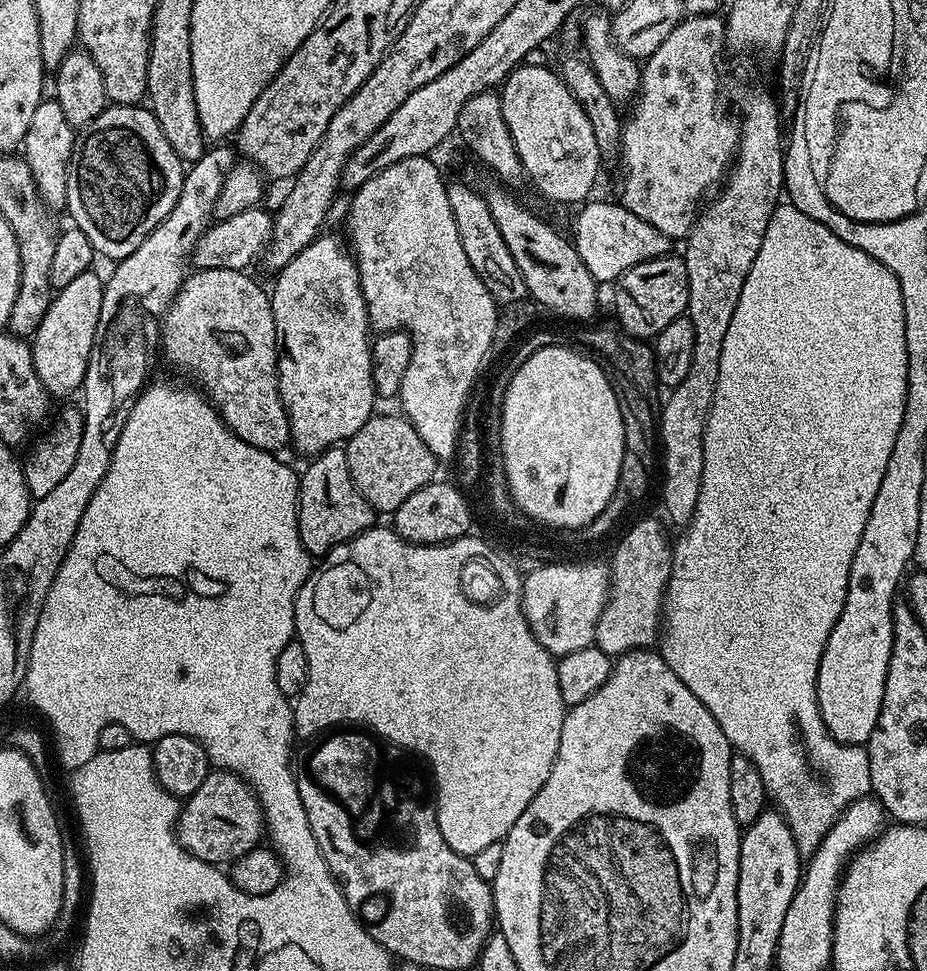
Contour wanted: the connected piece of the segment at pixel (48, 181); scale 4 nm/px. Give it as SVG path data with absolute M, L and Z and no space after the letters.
M54 98L41 100L38 110L34 110L30 130L26 130L22 155L30 166L30 174L34 176L38 194L45 208L49 210L63 209L67 205L68 164L72 160L76 138L77 133L70 126L70 122L66 122L66 114L62 114L62 106L58 106Z

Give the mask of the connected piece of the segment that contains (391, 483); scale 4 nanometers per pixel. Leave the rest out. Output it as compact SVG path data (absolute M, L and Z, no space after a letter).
M373 414L368 421L346 441L348 465L354 486L377 513L391 514L422 486L431 484L437 475L436 455L418 438L418 430L403 415Z

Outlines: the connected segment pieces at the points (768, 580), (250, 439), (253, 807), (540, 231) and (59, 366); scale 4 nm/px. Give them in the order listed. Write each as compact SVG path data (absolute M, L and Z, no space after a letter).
M781 202L781 203L779 203L779 204L777 204L777 206L776 206L776 209L775 209L775 210L774 210L774 214L770 214L770 226L766 226L766 238L762 238L762 246L761 246L761 247L760 247L760 249L759 249L759 250L758 250L758 258L754 258L754 266L750 266L750 274L746 274L746 282L742 282L742 298L738 298L738 306L734 306L734 318L730 318L730 330L726 330L726 342L722 342L722 358L718 358L718 382L717 382L717 383L716 383L716 385L715 385L715 386L714 386L714 398L713 398L713 399L712 399L712 405L711 405L711 406L710 406L710 414L709 414L709 415L708 415L708 425L707 425L707 426L706 426L706 430L705 430L705 431L704 431L704 465L703 465L703 466L702 466L702 490L701 490L701 491L700 491L700 493L699 493L699 494L698 494L698 506L697 506L697 507L696 507L696 509L695 509L695 510L694 510L694 514L693 514L693 515L692 515L692 523L691 523L691 524L689 524L689 525L687 525L687 528L686 528L686 532L688 532L688 536L684 536L684 537L682 537L682 538L681 538L681 540L680 540L680 541L678 541L678 542L677 542L677 541L675 541L675 544L674 544L674 547L673 547L673 550L672 550L672 569L671 569L671 570L670 570L670 578L669 578L669 579L668 579L668 585L667 585L667 586L666 586L666 590L665 590L665 591L664 591L664 607L663 607L663 609L662 609L662 631L661 631L661 633L660 633L660 635L659 635L659 637L658 637L658 651L659 651L659 654L660 654L660 657L662 657L662 659L664 659L664 661L665 661L665 662L666 662L666 666L670 666L670 670L674 670L674 674L678 674L678 678L682 678L682 682L683 682L683 683L684 683L684 685L685 685L685 686L686 686L686 690L690 690L690 694L694 694L694 698L698 698L698 702L702 702L702 706L706 706L706 710L710 710L710 714L711 714L711 715L712 715L712 717L713 717L713 718L714 718L714 722L718 722L718 726L722 726L722 734L726 734L726 738L727 738L727 739L728 739L728 741L730 741L730 743L732 743L732 746L733 746L733 749L735 749L735 751L736 751L736 752L737 752L737 753L739 753L739 755L741 755L741 756L745 756L745 757L746 757L746 758L748 758L748 759L749 759L749 760L750 760L750 762L754 762L754 765L755 765L755 766L757 766L757 768L758 768L758 772L759 772L759 774L761 774L761 776L762 776L762 782L764 782L764 783L765 783L765 790L766 790L766 792L767 792L767 795L768 795L768 796L769 796L769 797L770 797L770 800L771 800L771 803L772 803L772 804L773 804L773 802L774 802L774 803L776 803L776 804L777 804L777 805L776 805L776 804L773 804L773 805L775 805L775 807L776 807L776 808L777 808L777 809L778 809L778 811L779 811L779 813L780 813L780 815L781 815L781 816L783 816L783 818L784 818L784 820L785 820L785 822L787 822L787 824L788 824L788 825L789 825L789 826L790 826L790 834L794 834L794 842L795 842L795 843L796 843L796 845L797 845L797 846L798 846L798 850L799 850L799 851L800 851L800 854L801 854L801 857L804 857L804 858L807 858L807 857L810 857L810 856L812 856L812 855L813 855L813 854L815 854L815 853L816 853L816 851L817 851L817 850L818 850L818 846L819 846L819 845L820 845L820 843L821 843L821 842L822 842L822 838L826 838L826 834L827 834L827 833L828 833L828 831L829 831L829 830L830 830L830 826L831 826L831 825L832 825L832 823L834 823L834 821L835 821L835 820L836 820L836 819L838 819L838 817L840 817L840 816L841 816L841 815L842 815L842 814L843 814L843 813L844 813L844 811L846 811L846 809L847 809L847 808L848 808L848 805L850 805L850 804L852 804L852 803L854 803L854 801L856 801L856 800L862 800L862 799L865 799L865 797L867 797L867 796L868 796L868 795L869 795L869 793L871 793L871 792L872 792L872 783L871 783L871 782L870 782L870 762L869 762L869 761L868 761L868 749L867 749L867 747L864 747L864 746L861 746L861 745L859 745L859 744L840 744L840 743L839 743L839 742L837 742L837 741L836 741L836 739L834 739L834 738L833 738L833 737L832 737L832 735L830 735L830 733L829 733L829 732L828 732L828 727L826 727L826 725L825 725L825 724L824 724L824 723L823 723L823 722L822 722L822 718L821 718L821 717L820 717L820 711L819 711L819 710L818 710L818 702L817 702L817 701L816 701L816 679L817 679L817 678L818 678L818 666L819 666L819 665L820 665L820 663L821 663L821 662L822 662L822 650L826 650L826 638L830 638L830 630L834 630L834 622L838 622L838 614L842 614L842 606L843 606L843 605L844 605L844 603L845 603L845 602L846 602L846 594L847 594L847 593L848 593L848 583L849 583L849 582L850 582L850 566L851 566L851 565L852 565L852 563L853 563L853 562L854 562L854 554L855 554L855 553L856 553L856 551L857 551L857 550L858 550L858 542L859 542L859 541L860 541L860 539L861 539L861 538L862 538L862 530L866 530L866 518L870 518L870 506L874 506L874 494L878 494L878 486L882 486L882 474L886 474L886 462L890 462L890 450L894 450L894 438L898 438L898 430L899 430L899 429L900 429L900 427L901 427L901 426L902 426L902 414L903 414L903 413L904 413L904 407L905 407L905 406L906 406L906 374L907 374L907 373L908 373L908 363L907 363L907 362L906 362L906 318L905 318L905 317L904 317L904 303L903 303L903 302L902 302L902 290L901 290L901 289L900 289L900 283L899 283L899 282L898 282L898 278L897 278L897 277L896 277L896 275L894 275L894 273L892 273L892 271L890 271L890 269L888 269L888 268L887 268L887 267L886 267L886 266L882 266L882 265L881 265L881 264L880 264L880 263L879 263L879 262L878 262L878 261L876 261L876 260L875 260L875 259L874 259L874 258L870 258L870 254L866 254L866 250L858 250L858 246L854 246L854 245L853 245L853 244L851 244L851 243L850 243L850 242L846 242L846 241L845 241L845 240L843 240L843 239L842 239L842 238L838 238L838 234L834 234L834 233L833 233L833 232L832 232L832 231L830 231L830 229L829 229L829 228L827 228L827 226L826 226L826 225L825 225L825 224L823 224L823 223L822 223L822 222L818 222L818 221L817 221L817 220L815 220L815 219L814 219L814 218L810 218L810 217L809 217L809 216L807 216L807 215L806 215L806 214L802 214L802 210L798 210L798 209L797 209L797 208L795 208L795 206L794 206L794 205L792 205L792 203L791 203L791 202Z
M201 268L185 275L184 284L178 290L178 294L173 298L171 306L164 314L162 321L162 348L164 344L164 356L180 372L185 372L188 376L193 376L197 380L209 404L216 409L216 412L224 420L224 424L238 438L242 438L244 444L254 446L263 452L273 454L279 453L283 444L289 443L292 431L288 426L288 411L284 408L284 403L280 397L280 383L276 373L276 358L278 355L278 341L276 339L276 327L274 326L274 310L272 309L272 297L256 280L248 277L247 271L238 270L218 270L217 268Z
M223 770L209 771L206 782L183 801L184 809L174 823L177 840L191 856L217 866L231 865L261 843L266 832L264 810L241 776Z
M496 184L482 188L482 195L486 206L490 206L490 214L506 247L510 249L510 254L514 254L514 262L528 287L528 296L541 309L549 308L556 316L579 322L591 321L596 312L598 281L592 277L590 270L586 270L582 258L578 258L576 245L567 235L559 236L542 217L520 208L519 202L506 192L508 190Z
M96 270L78 274L78 278L53 295L38 330L30 338L34 370L49 397L68 396L83 385L94 334L98 330L98 314L102 314L103 293L104 280Z

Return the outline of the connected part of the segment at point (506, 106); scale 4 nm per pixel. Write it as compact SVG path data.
M532 63L512 69L499 89L502 118L533 186L548 200L579 205L593 195L592 187L600 176L598 144L586 114L560 76Z

